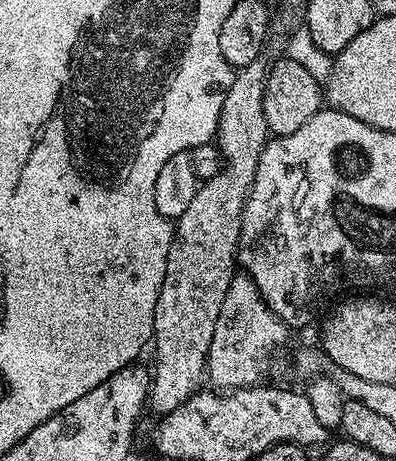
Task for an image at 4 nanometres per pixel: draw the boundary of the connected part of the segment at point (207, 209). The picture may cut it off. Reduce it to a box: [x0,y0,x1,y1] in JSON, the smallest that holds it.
[147,58,271,418]

